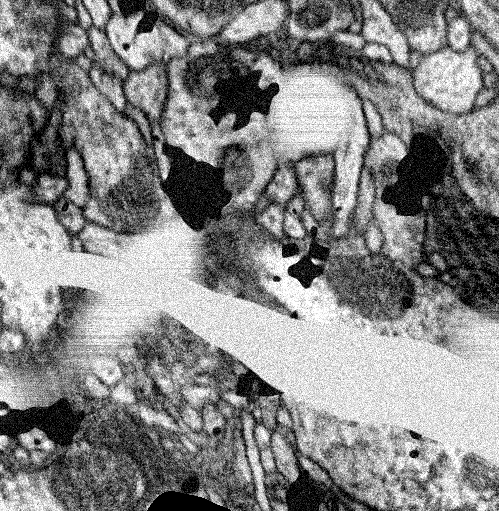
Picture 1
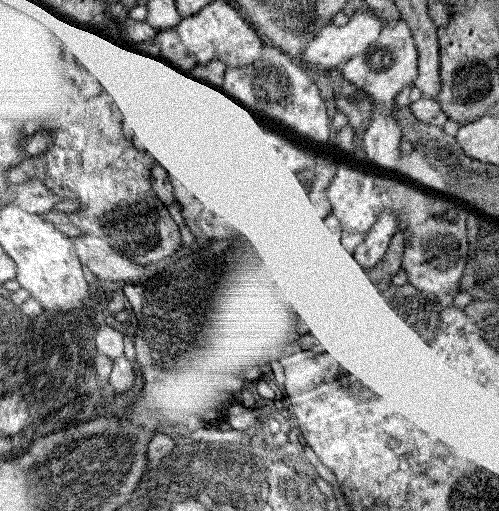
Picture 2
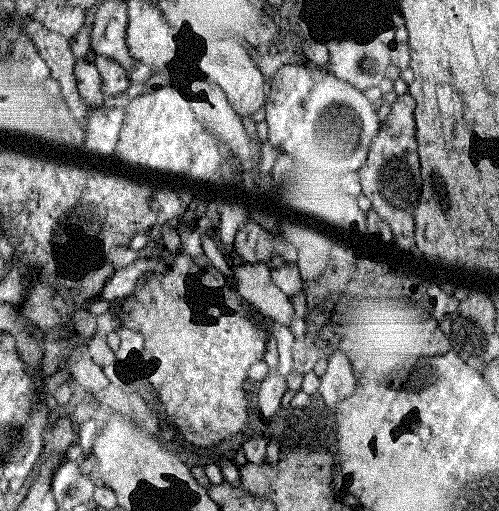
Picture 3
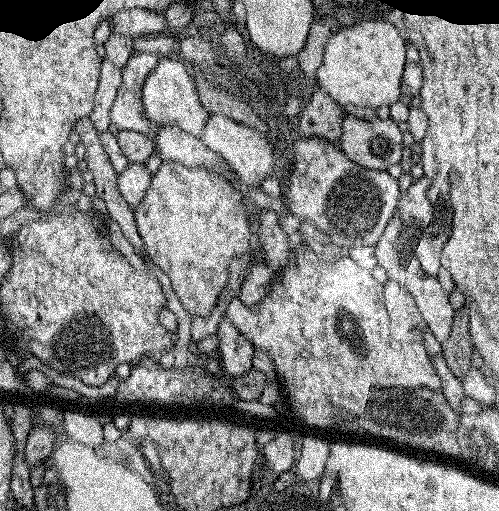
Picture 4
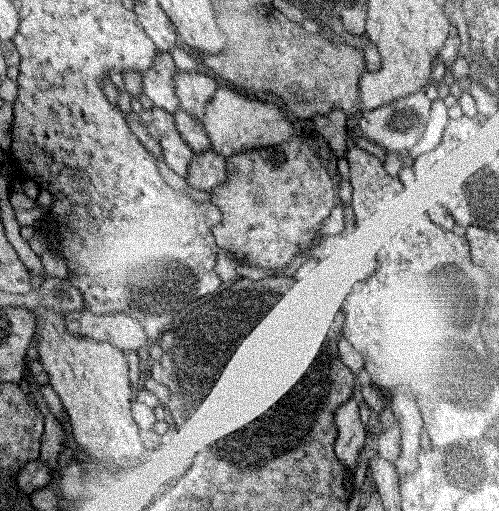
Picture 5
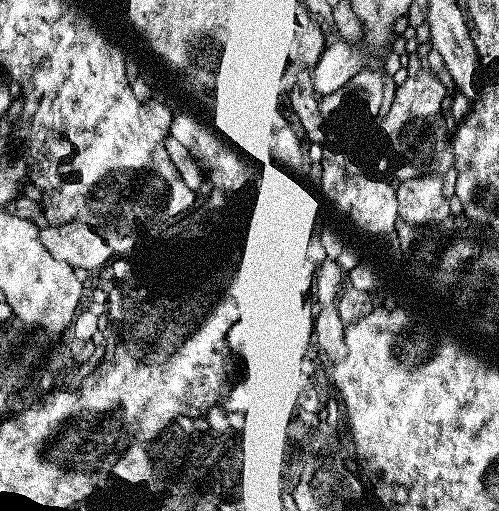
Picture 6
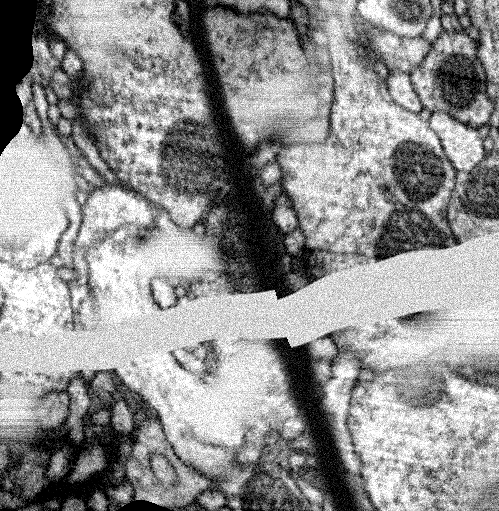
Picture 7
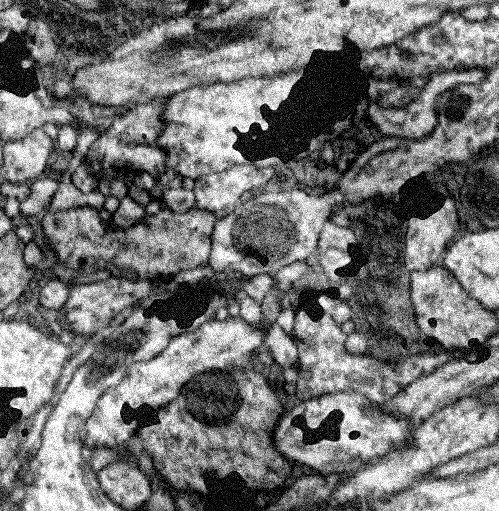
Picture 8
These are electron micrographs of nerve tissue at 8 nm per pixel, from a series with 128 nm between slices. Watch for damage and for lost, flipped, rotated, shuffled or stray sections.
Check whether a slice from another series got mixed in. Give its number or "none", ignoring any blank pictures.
8

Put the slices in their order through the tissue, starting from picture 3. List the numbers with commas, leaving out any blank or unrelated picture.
3, 4, 7, 5, 6, 2, 1

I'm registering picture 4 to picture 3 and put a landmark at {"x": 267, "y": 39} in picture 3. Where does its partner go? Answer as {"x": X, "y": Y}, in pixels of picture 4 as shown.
{"x": 286, "y": 114}

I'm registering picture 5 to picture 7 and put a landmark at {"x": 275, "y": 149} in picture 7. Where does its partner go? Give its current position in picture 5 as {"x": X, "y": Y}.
{"x": 293, "y": 259}

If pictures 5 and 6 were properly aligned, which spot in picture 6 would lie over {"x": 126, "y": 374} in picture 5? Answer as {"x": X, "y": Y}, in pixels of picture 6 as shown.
{"x": 77, "y": 288}

